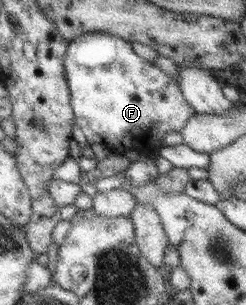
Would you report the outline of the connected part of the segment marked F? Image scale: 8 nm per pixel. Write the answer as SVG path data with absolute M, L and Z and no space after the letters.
M93 32L93 33L86 33L83 34L82 36L79 36L77 38L74 38L73 40L70 41L65 58L64 58L64 67L65 67L65 74L67 77L67 82L68 82L68 87L70 90L70 103L75 115L75 123L81 130L84 132L88 142L92 145L93 143L97 142L97 144L104 144L107 148L110 149L111 153L117 153L121 152L124 153L125 151L129 150L135 150L138 151L139 153L142 154L147 154L150 156L154 156L156 152L162 147L161 142L163 142L163 138L165 138L165 135L168 132L181 132L182 128L185 126L185 123L191 118L196 113L196 110L184 99L183 93L181 92L181 89L179 88L178 81L176 77L173 75L173 73L168 73L164 70L161 70L160 68L157 68L151 61L148 61L146 58L141 58L134 50L133 47L131 46L131 42L128 40L125 40L124 38L119 38L117 36L113 36L111 34L107 33L101 33L101 32Z

